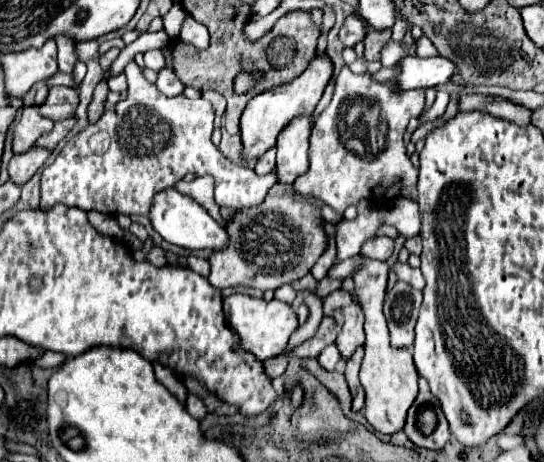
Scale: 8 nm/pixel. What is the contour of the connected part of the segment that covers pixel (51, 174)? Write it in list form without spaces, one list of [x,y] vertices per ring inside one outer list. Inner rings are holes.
[[[130,62],[124,68],[127,78],[126,100],[118,102],[114,108],[106,110],[96,124],[90,124],[86,130],[78,132],[56,156],[56,160],[44,168],[42,184],[40,184],[40,208],[50,210],[54,204],[76,206],[82,210],[98,210],[106,214],[148,214],[152,208],[152,198],[164,188],[174,186],[184,174],[192,172],[196,176],[212,176],[216,182],[214,200],[218,206],[232,208],[252,208],[258,206],[268,188],[278,180],[274,172],[266,176],[258,176],[252,168],[228,162],[222,152],[212,144],[212,128],[214,128],[214,110],[212,104],[204,98],[186,98],[186,96],[162,96],[156,92],[156,86],[150,84],[140,66]]]

